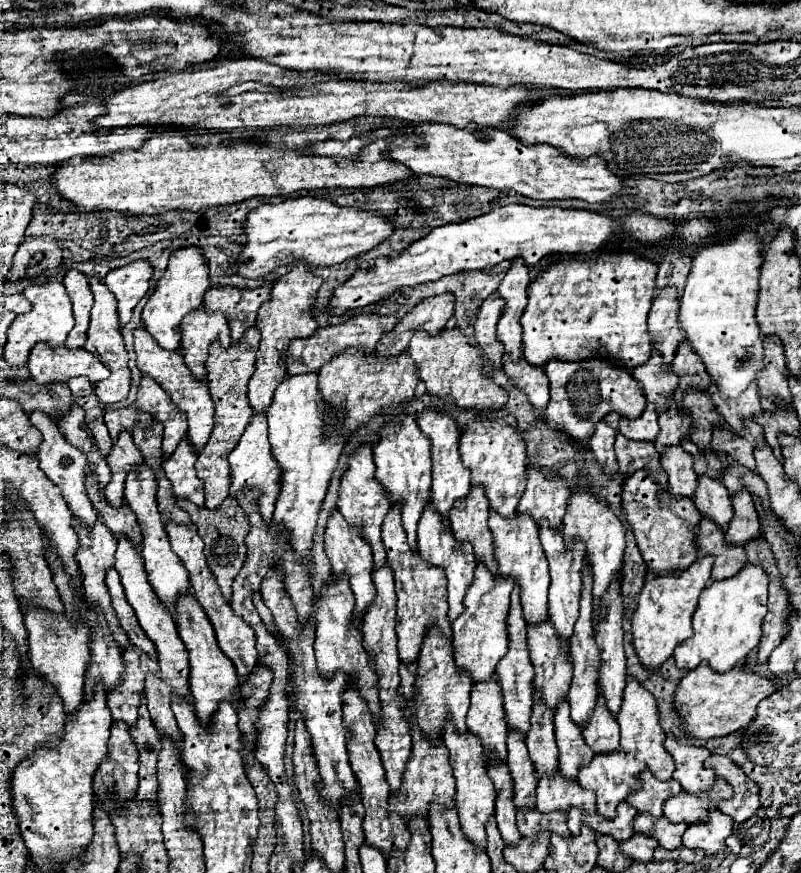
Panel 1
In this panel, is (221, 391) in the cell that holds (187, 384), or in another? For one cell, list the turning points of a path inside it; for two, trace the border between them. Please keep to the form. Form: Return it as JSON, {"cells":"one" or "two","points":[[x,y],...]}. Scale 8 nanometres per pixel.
{"cells":"two","points":[[199,452],[208,442],[210,433],[212,433],[214,428],[215,405],[210,395],[207,380],[205,380]]}

